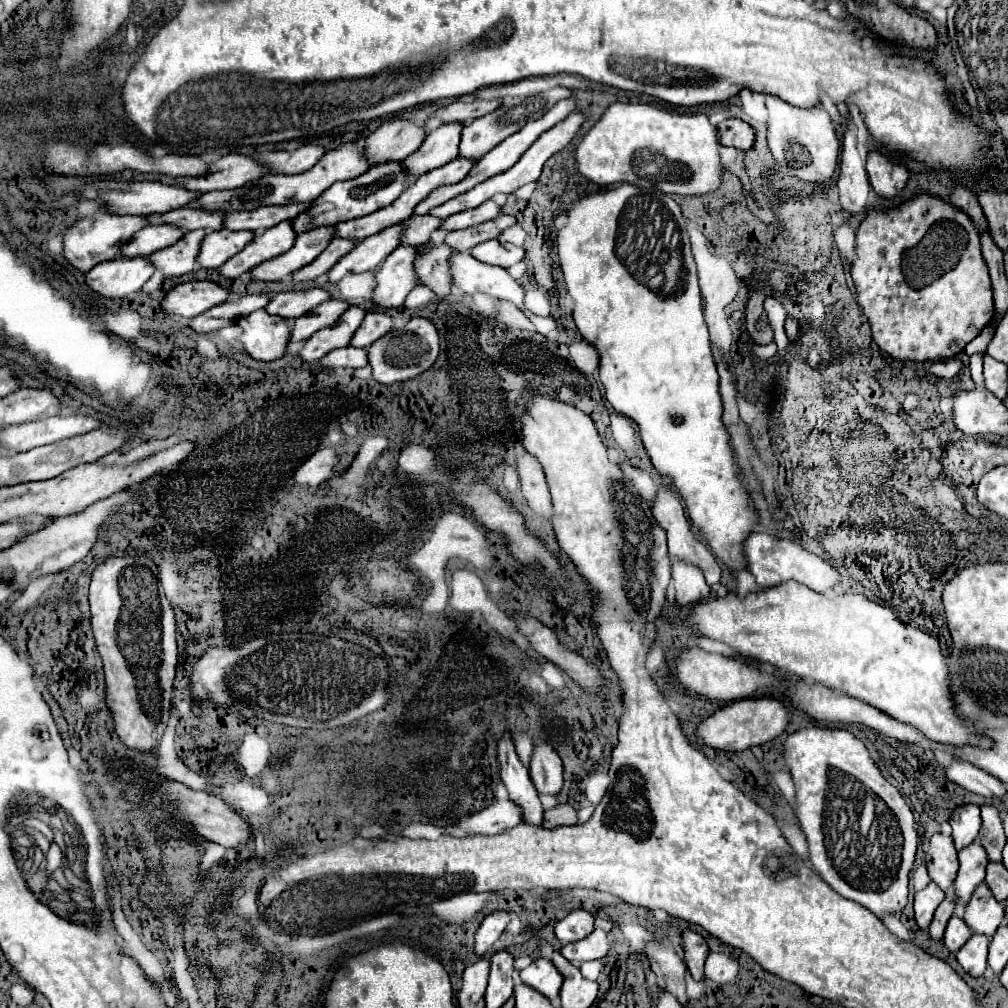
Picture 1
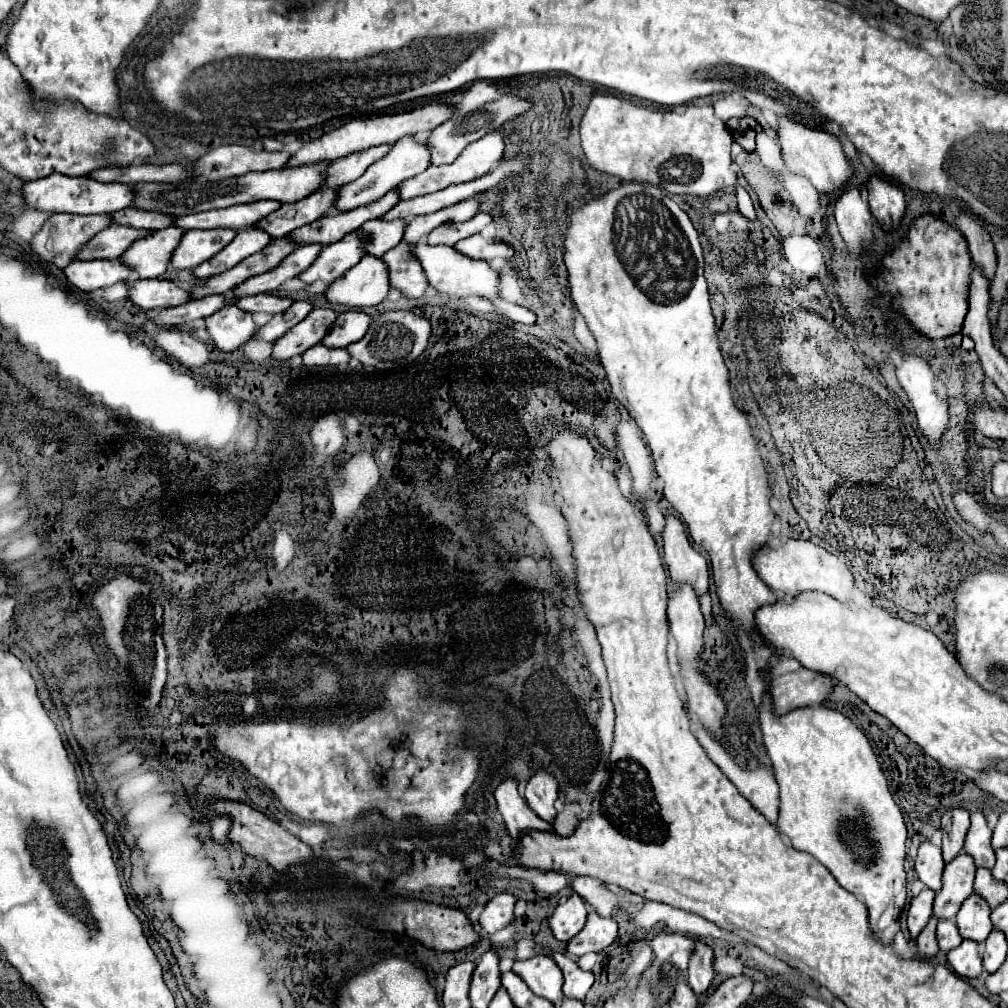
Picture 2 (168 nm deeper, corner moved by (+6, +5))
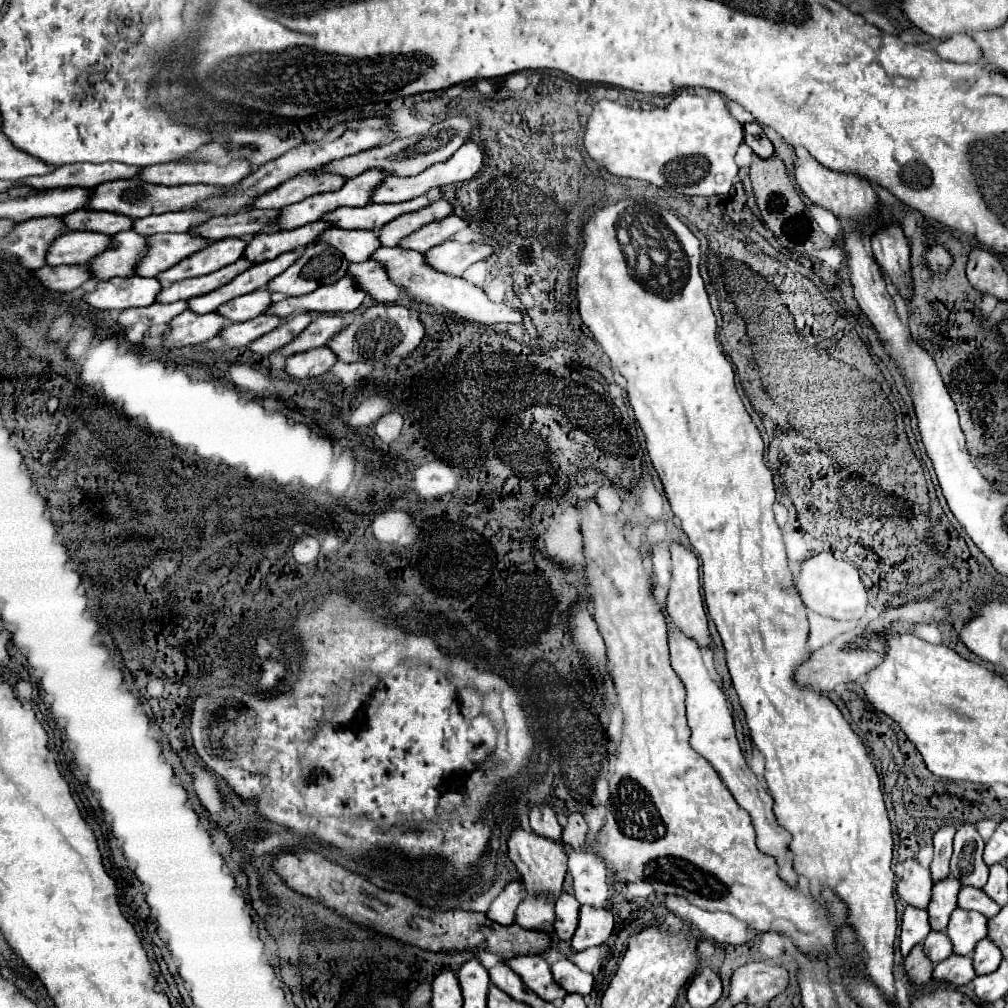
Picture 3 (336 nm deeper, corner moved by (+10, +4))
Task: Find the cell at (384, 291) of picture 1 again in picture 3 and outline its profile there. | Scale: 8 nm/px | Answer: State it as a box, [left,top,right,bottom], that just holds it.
[264,276,366,318]

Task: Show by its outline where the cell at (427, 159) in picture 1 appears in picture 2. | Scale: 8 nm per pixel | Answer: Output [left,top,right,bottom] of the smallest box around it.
[336,137,430,211]

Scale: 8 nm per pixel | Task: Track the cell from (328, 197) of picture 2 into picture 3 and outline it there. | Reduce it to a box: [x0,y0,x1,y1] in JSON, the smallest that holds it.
[188,210,278,242]

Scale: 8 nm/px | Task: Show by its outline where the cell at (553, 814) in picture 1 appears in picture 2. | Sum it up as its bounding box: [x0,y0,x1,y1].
[552,803,582,837]

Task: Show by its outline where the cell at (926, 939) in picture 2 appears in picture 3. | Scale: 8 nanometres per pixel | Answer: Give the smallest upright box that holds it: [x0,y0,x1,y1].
[904,944,934,988]

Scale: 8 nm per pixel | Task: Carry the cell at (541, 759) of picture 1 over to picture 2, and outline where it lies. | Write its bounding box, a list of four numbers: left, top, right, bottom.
[524,769,558,823]

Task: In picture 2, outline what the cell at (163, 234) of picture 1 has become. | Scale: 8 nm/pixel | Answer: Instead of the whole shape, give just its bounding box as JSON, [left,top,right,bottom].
[78,225,146,259]

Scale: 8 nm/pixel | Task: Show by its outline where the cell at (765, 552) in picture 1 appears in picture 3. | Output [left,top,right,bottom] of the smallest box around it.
[796,552,868,620]

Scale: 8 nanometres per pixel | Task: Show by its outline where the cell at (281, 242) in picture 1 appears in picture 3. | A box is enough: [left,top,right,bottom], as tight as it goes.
[156,238,246,282]

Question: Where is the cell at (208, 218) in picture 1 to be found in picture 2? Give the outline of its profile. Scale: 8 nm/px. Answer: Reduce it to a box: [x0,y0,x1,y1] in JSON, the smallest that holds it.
[112,209,174,231]

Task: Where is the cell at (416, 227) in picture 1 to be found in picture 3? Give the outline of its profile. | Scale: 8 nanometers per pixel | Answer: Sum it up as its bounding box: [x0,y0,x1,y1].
[316,228,380,262]

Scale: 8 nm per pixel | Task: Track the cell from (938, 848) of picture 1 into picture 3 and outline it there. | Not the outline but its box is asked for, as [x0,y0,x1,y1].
[896,860,932,908]

